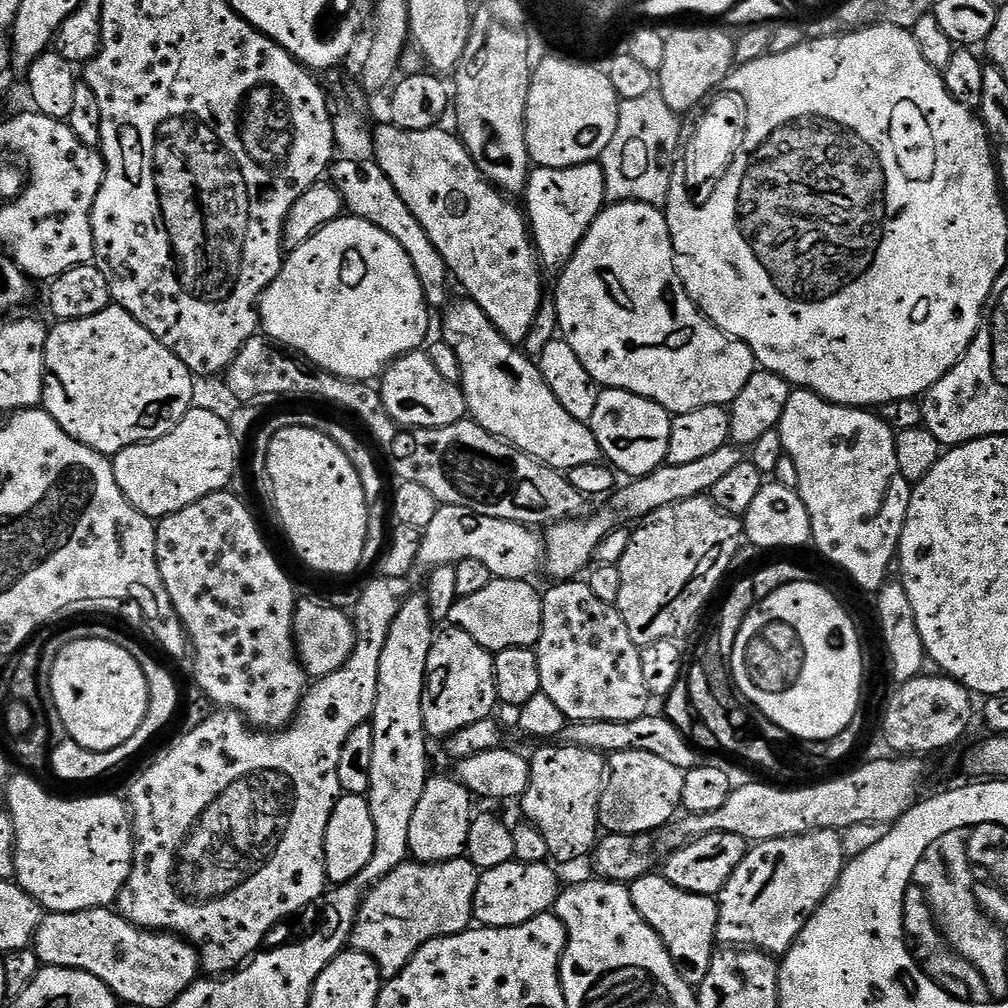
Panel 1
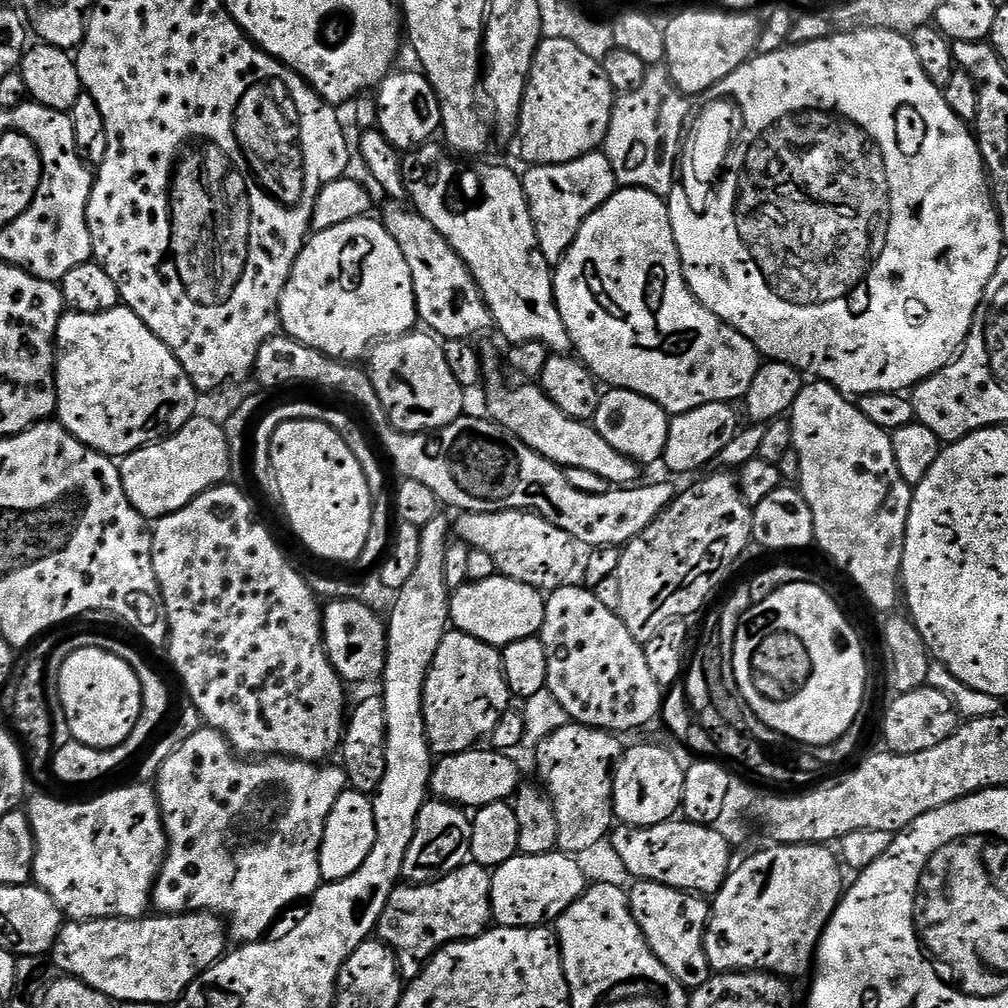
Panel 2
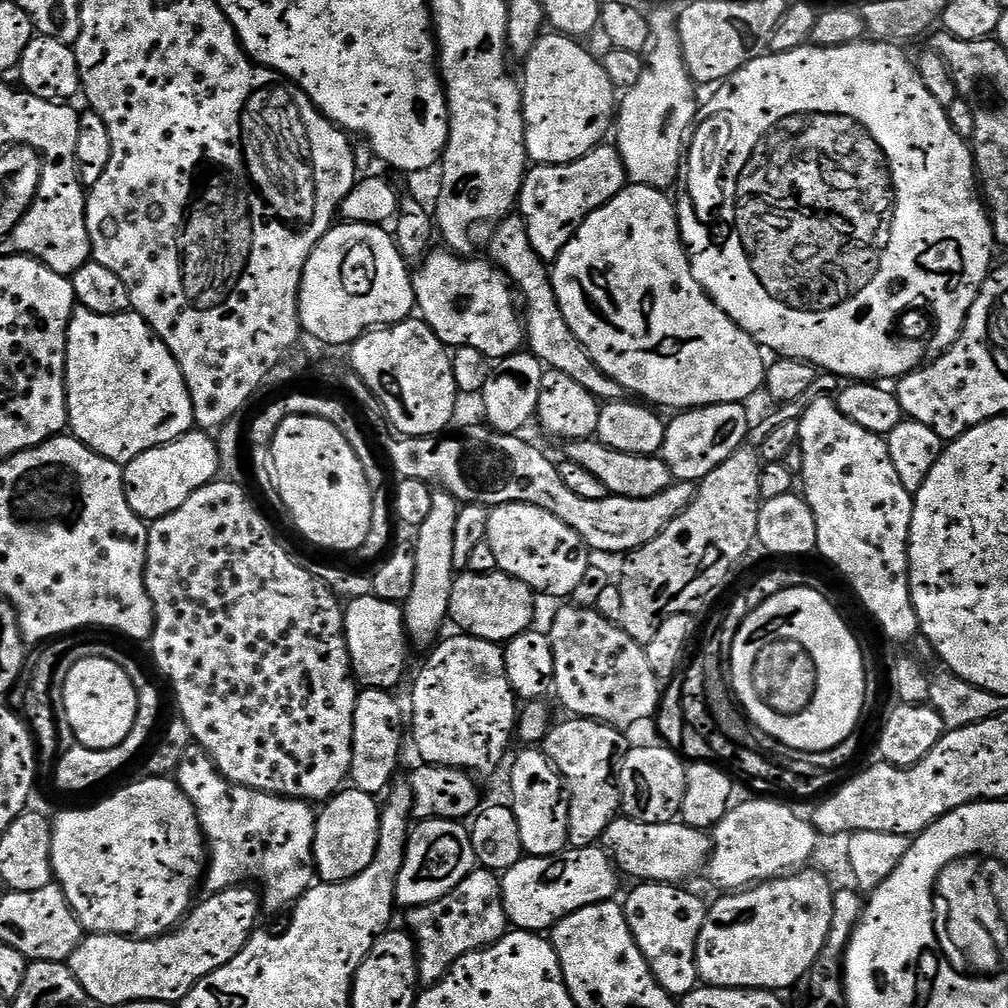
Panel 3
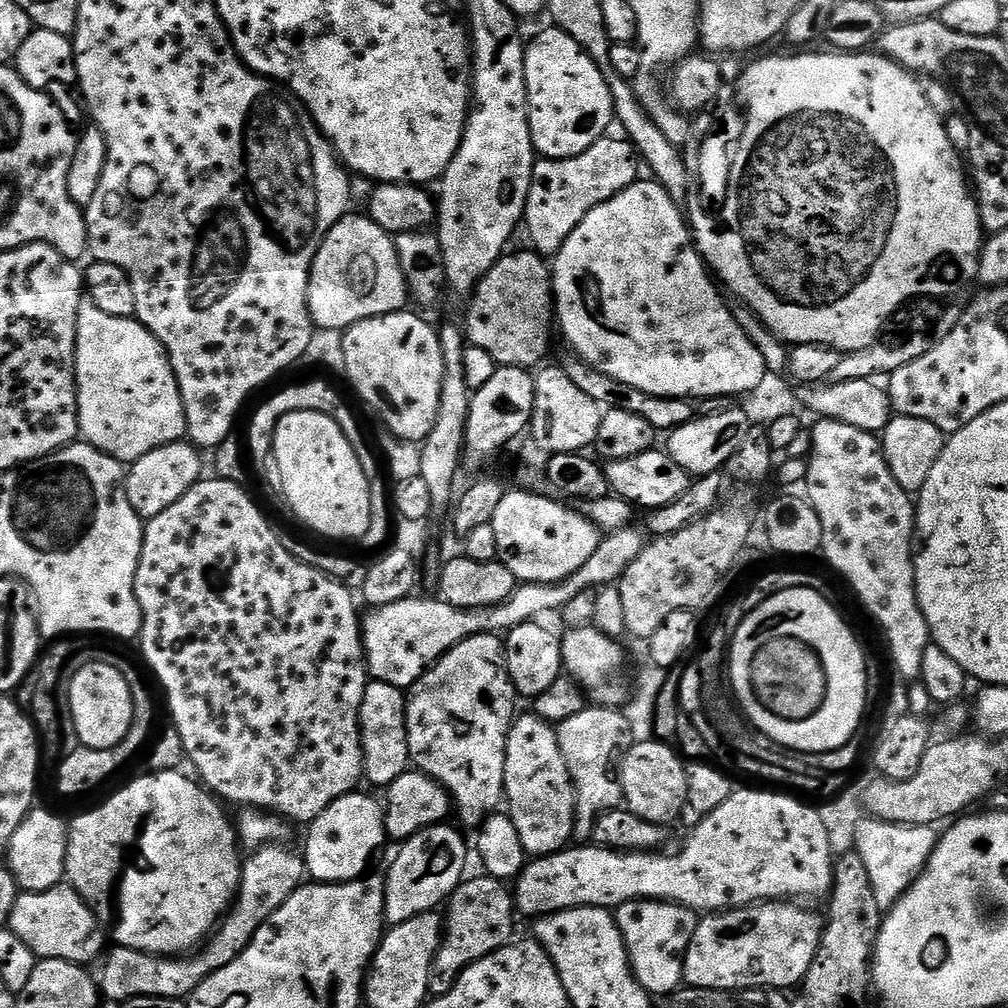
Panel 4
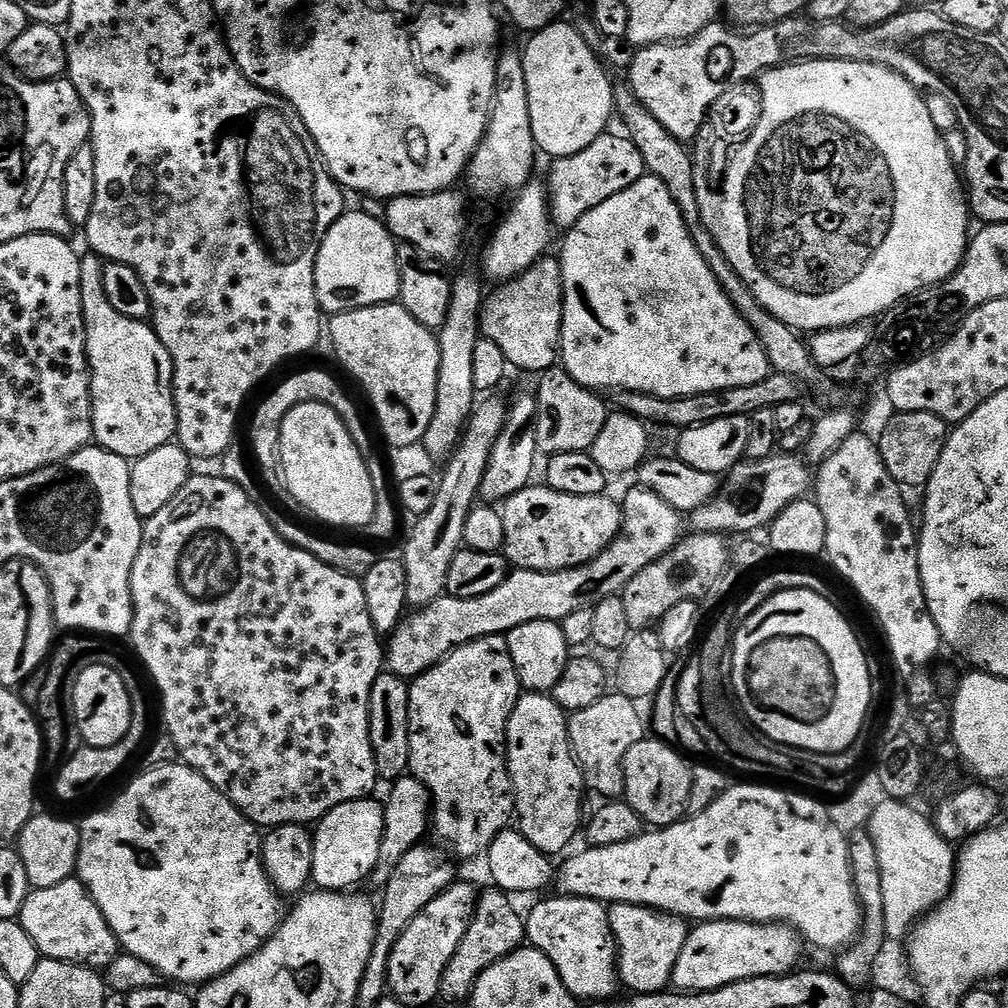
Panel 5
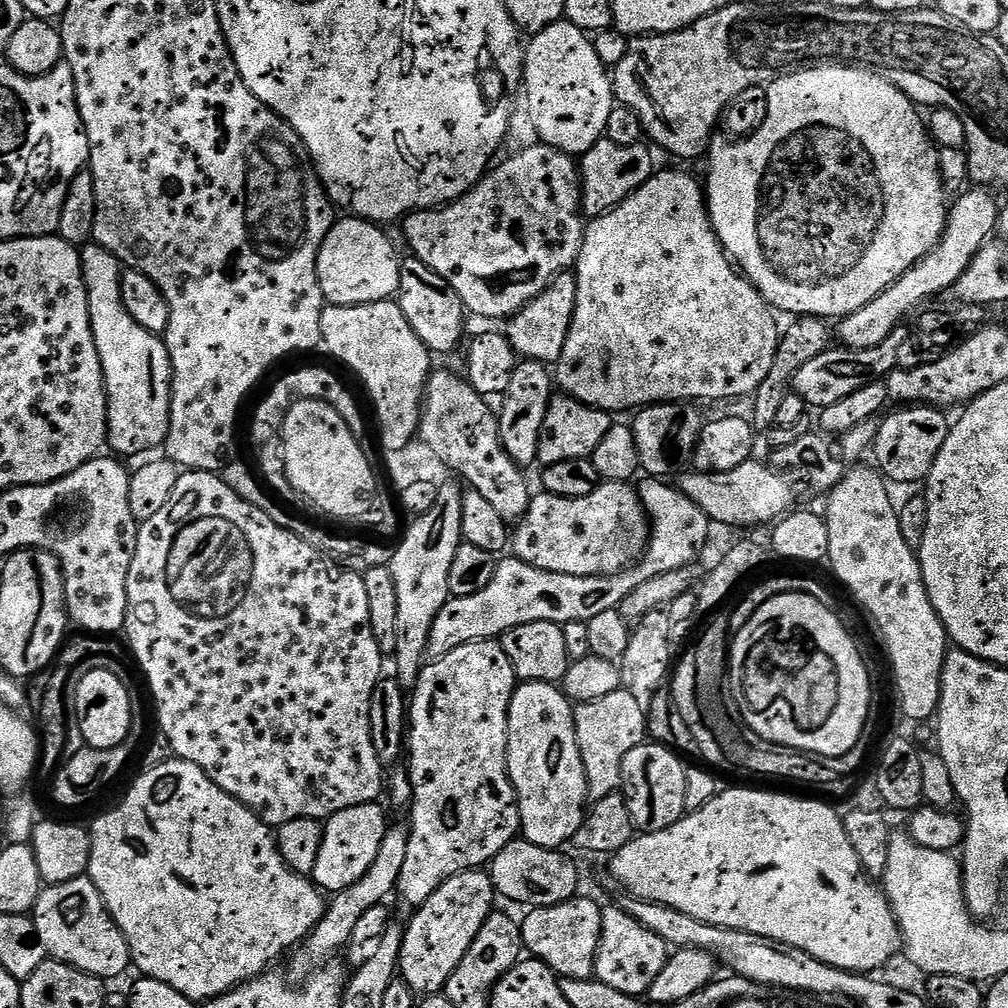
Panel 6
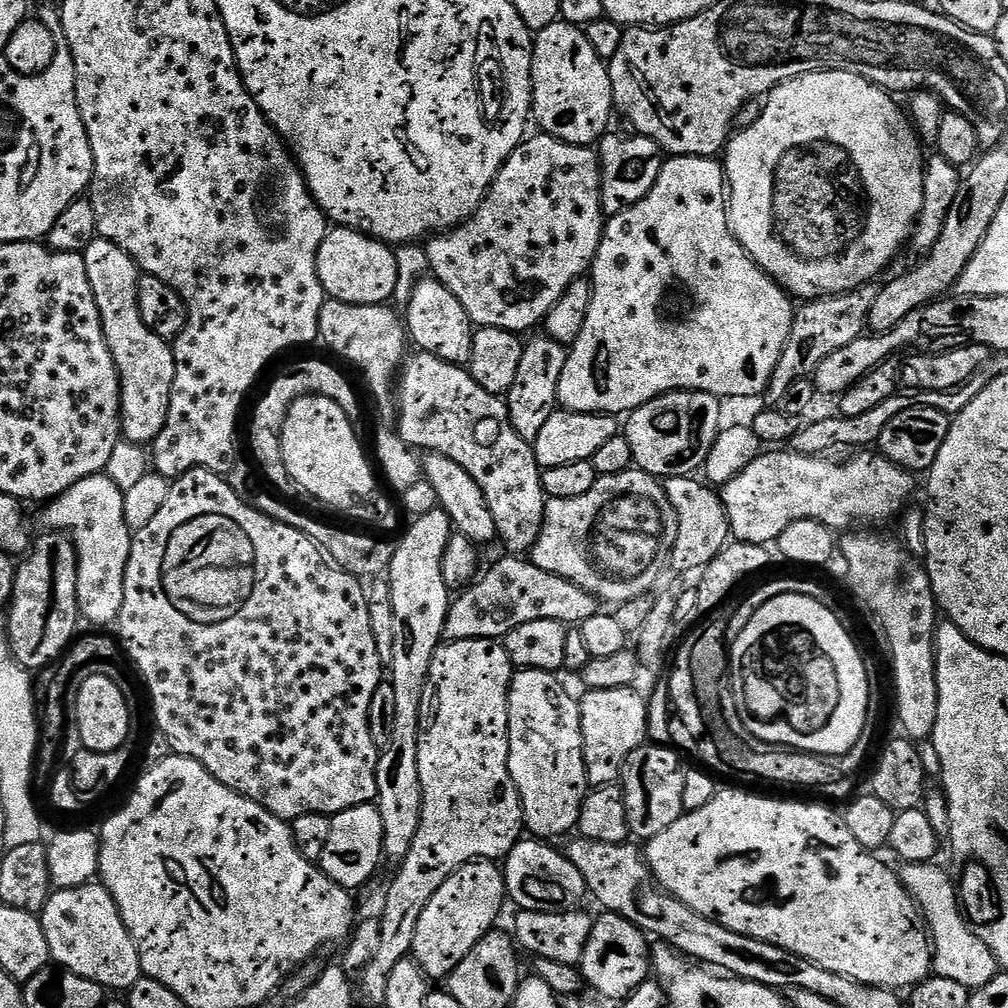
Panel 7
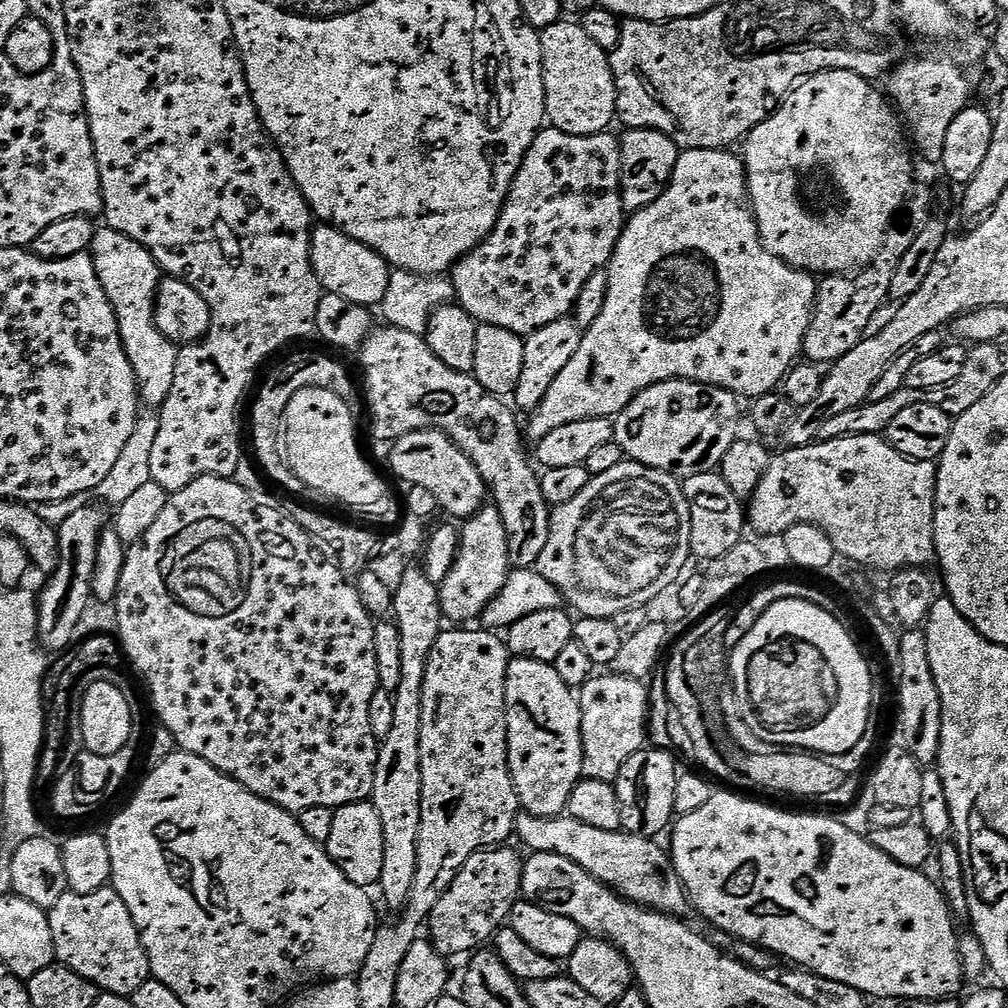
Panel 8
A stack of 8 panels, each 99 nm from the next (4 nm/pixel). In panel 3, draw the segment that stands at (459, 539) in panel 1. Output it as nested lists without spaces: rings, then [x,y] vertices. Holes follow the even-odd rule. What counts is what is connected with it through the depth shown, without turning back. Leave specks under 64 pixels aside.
[[[529,504],[495,505],[488,514],[486,542],[494,550],[497,569],[526,582],[541,597],[571,597],[574,586],[578,586],[582,574],[590,567],[588,545],[562,518],[554,518],[548,508]]]

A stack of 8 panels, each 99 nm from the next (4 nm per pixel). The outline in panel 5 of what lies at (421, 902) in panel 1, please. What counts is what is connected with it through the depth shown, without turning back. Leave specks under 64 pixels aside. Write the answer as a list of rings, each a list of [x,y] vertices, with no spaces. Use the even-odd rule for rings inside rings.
[[[499,890],[492,892],[481,891],[476,901],[476,913],[472,915],[470,926],[458,946],[454,950],[454,958],[446,966],[440,983],[439,999],[448,1004],[463,1005],[472,994],[472,988],[478,982],[478,978],[494,962],[506,958],[526,940],[526,920],[523,915],[516,913],[512,905],[513,897],[509,893]]]

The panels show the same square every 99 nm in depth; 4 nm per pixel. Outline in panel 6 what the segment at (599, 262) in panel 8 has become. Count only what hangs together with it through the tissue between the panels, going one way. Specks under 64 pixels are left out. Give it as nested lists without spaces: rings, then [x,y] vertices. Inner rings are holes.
[[[533,142],[529,148],[514,153],[509,160],[502,160],[491,170],[485,172],[484,177],[478,181],[475,188],[471,188],[462,199],[456,200],[452,204],[445,204],[443,208],[427,208],[421,212],[412,212],[404,217],[402,227],[408,239],[411,255],[426,266],[430,266],[430,270],[434,270],[434,274],[442,274],[442,278],[446,278],[446,282],[450,282],[450,286],[456,291],[458,298],[462,298],[465,309],[471,315],[473,312],[474,315],[481,316],[484,320],[504,322],[516,312],[521,312],[534,298],[538,298],[538,294],[545,292],[552,284],[552,280],[561,272],[575,269],[576,260],[580,256],[584,241],[586,217],[580,206],[580,169],[577,161],[567,152],[552,148],[548,144]]]

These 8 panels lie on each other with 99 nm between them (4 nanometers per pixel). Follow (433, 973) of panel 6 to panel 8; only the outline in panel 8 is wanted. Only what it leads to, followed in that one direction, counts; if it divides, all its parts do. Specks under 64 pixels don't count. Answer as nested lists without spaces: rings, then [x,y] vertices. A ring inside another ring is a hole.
[[[497,846],[495,848],[486,848],[483,852],[475,852],[471,858],[458,870],[454,882],[438,898],[438,906],[434,906],[432,915],[428,918],[426,925],[427,935],[430,942],[445,958],[460,956],[463,952],[472,954],[481,946],[493,939],[501,928],[505,927],[508,916],[512,913],[512,907],[516,901],[521,899],[520,883],[524,873],[525,857],[519,856],[514,849],[509,846]]]

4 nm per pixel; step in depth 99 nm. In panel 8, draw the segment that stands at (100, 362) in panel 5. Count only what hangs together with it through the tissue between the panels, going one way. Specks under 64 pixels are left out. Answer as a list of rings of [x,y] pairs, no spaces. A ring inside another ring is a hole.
[[[107,226],[97,227],[90,255],[98,274],[98,282],[102,282],[102,290],[106,290],[110,306],[114,306],[114,314],[118,318],[118,334],[126,350],[126,358],[130,358],[130,366],[134,368],[141,405],[148,407],[149,404],[152,407],[149,409],[159,409],[170,394],[170,386],[174,386],[174,366],[178,351],[177,345],[169,342],[154,322],[153,302],[162,279],[161,270],[146,246]]]

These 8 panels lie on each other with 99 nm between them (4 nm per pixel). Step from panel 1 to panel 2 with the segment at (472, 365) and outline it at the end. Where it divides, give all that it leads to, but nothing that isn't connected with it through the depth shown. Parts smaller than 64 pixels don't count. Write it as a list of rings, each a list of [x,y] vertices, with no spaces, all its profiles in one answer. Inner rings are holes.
[[[524,382],[521,384],[524,384],[521,388],[507,388],[504,384],[490,385],[488,388],[489,413],[487,412],[487,415],[510,435],[517,436],[524,443],[525,448],[534,450],[539,456],[549,460],[551,464],[561,465],[565,469],[591,470],[593,474],[598,474],[598,478],[606,478],[606,482],[610,486],[632,486],[639,481],[636,479],[642,472],[641,465],[618,454],[618,450],[614,450],[614,446],[610,446],[610,442],[606,442],[606,438],[602,438],[591,423],[575,420],[562,414],[562,410],[558,410],[558,406],[554,406],[554,402],[550,402],[550,398],[546,398],[546,394],[535,383]]]

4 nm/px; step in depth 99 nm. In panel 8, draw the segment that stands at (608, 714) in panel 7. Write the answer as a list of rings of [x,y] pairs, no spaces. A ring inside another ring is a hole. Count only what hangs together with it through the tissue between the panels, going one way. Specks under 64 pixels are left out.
[[[593,675],[579,689],[578,699],[582,714],[584,776],[590,780],[612,784],[622,774],[622,766],[626,766],[626,762],[630,762],[630,758],[634,758],[634,754],[645,747],[649,685],[629,676],[607,675]]]

